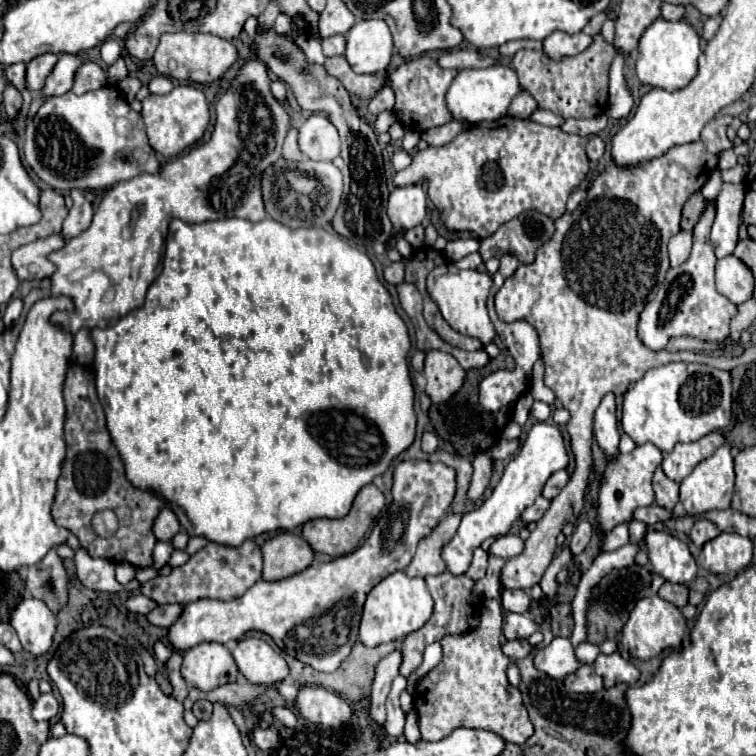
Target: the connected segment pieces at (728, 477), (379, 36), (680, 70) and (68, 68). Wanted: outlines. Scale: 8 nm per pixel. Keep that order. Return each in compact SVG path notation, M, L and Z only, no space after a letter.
M720 446L710 458L702 460L692 474L688 474L682 482L680 482L680 502L686 510L686 514L694 516L694 514L702 514L708 510L716 510L716 508L728 508L730 500L732 500L732 492L734 492L734 464L732 464L732 452L730 446Z
M360 20L346 34L346 60L358 74L384 72L392 48L392 34L384 20Z
M654 20L650 28L642 34L638 44L638 60L636 60L636 76L642 84L652 88L662 88L668 92L682 90L690 84L698 70L698 56L700 56L700 36L696 30L684 22L668 22L668 20Z
M60 54L60 58L58 58L52 74L48 76L42 92L46 96L66 94L74 84L74 76L76 76L76 70L80 68L80 64L82 64L80 54Z

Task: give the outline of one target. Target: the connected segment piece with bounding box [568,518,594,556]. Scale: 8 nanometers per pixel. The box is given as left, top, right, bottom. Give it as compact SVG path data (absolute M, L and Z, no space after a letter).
M580 518L580 522L576 524L576 530L574 530L574 534L572 534L572 540L570 540L570 544L568 544L572 556L578 556L578 554L588 546L588 542L590 542L590 538L592 538L592 532L594 532L592 524L590 524L586 518Z

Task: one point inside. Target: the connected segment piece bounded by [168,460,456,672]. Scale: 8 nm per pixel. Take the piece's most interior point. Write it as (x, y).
(309, 615)

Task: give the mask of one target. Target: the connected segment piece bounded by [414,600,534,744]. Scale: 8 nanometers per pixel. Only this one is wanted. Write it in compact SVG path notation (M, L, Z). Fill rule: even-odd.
M486 600L478 630L464 636L444 636L440 640L442 660L418 682L414 694L422 740L442 740L456 728L488 730L512 744L524 744L534 734L520 692L518 688L512 688L506 678L510 660L502 654L500 634L502 604L500 600Z

